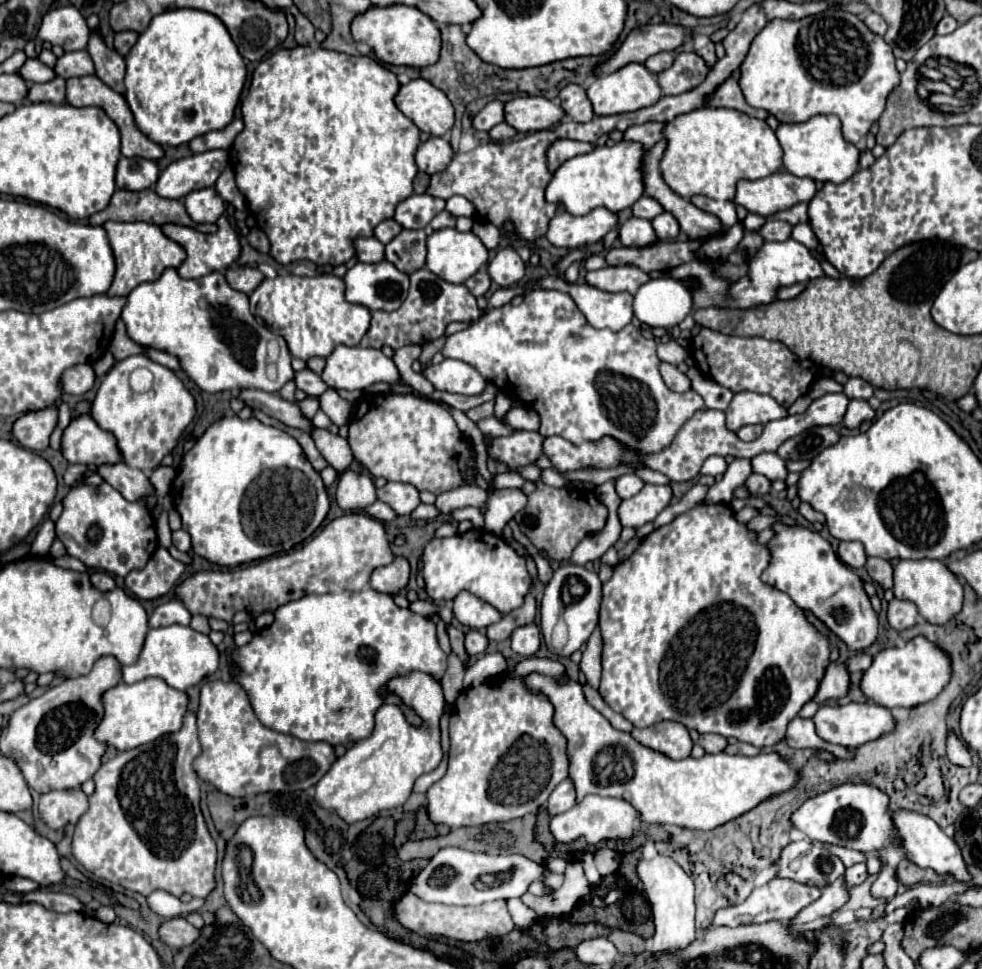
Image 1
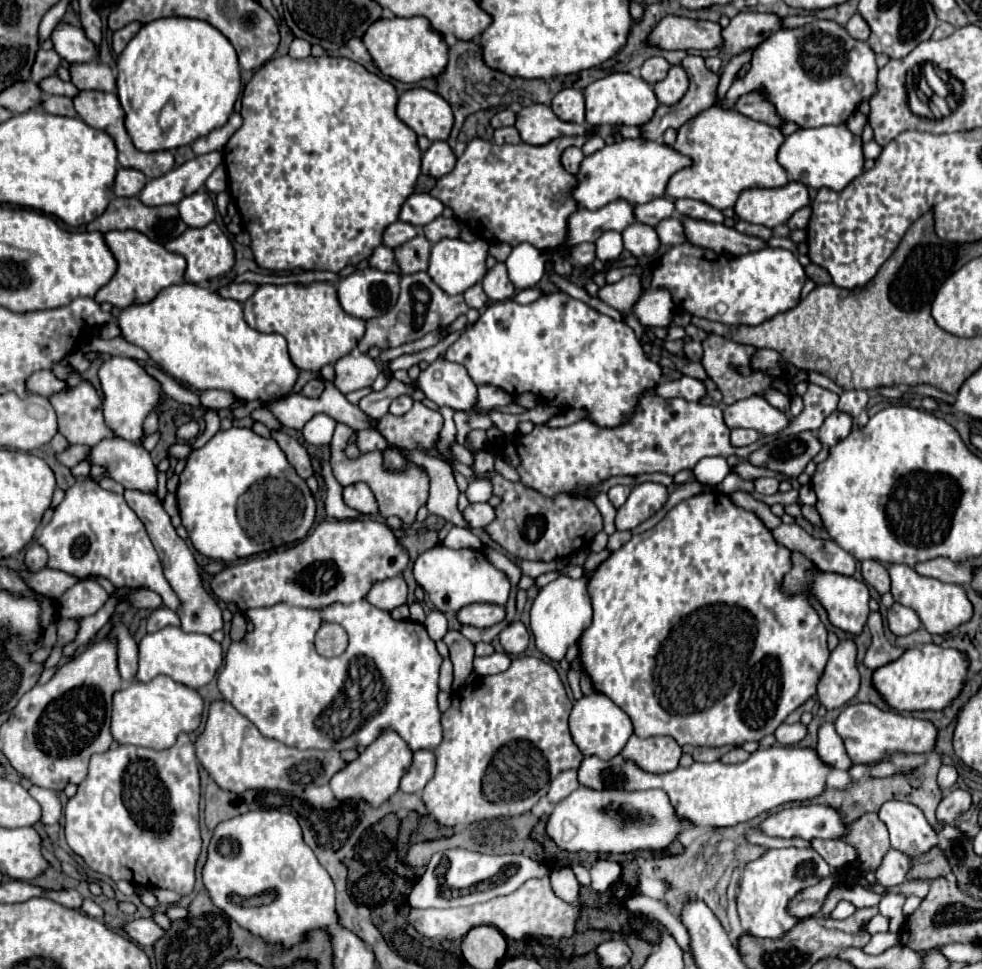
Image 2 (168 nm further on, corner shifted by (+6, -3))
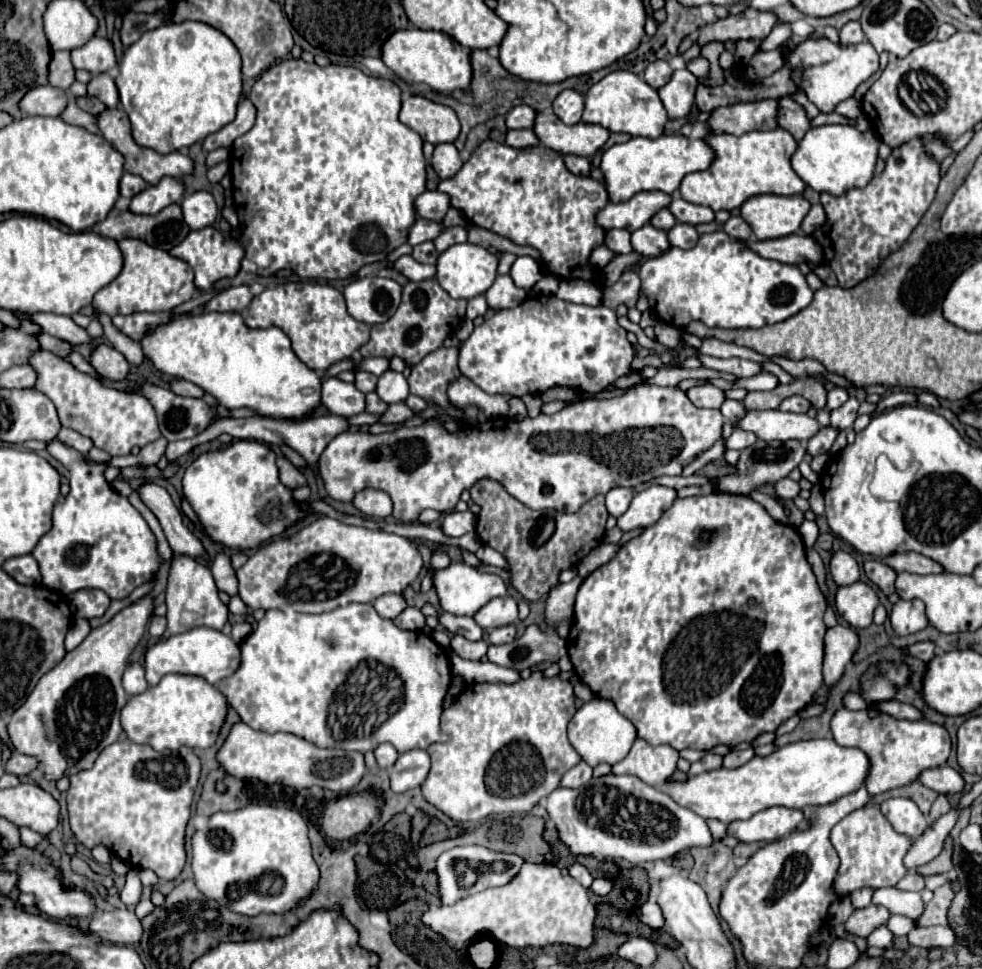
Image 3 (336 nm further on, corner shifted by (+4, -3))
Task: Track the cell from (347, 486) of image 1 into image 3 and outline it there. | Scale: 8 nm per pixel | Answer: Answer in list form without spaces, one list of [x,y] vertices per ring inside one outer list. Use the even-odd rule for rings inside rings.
[[[363,489],[361,493],[355,495],[353,505],[365,517],[373,517],[373,519],[385,519],[393,511],[391,497],[385,491],[379,491],[379,489]]]

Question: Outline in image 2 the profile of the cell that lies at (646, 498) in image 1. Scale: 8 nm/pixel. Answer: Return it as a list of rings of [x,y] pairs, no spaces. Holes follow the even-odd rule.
[[[641,483],[635,485],[629,499],[617,509],[615,525],[619,531],[635,529],[639,523],[647,521],[655,515],[667,501],[669,491],[665,485],[659,483]]]

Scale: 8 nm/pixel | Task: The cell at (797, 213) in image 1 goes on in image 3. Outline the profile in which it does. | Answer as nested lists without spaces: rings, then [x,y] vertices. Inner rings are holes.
[[[817,203],[817,205],[811,207],[811,211],[807,213],[807,217],[803,219],[803,229],[801,231],[807,233],[807,235],[811,235],[815,229],[819,229],[825,223],[825,219],[827,219],[827,213],[825,213],[823,205]]]

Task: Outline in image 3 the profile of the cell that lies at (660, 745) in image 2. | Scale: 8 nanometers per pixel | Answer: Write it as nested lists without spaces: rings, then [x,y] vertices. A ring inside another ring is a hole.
[[[637,739],[627,757],[611,767],[615,775],[637,775],[649,785],[661,785],[677,769],[679,753],[669,745],[649,745]]]

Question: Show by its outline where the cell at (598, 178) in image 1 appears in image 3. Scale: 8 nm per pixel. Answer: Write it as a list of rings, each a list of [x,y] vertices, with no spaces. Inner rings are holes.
[[[679,133],[663,135],[659,139],[649,137],[631,137],[627,143],[613,145],[603,153],[601,171],[605,175],[605,187],[613,203],[627,201],[639,191],[663,191],[673,193],[679,189],[681,179],[687,173],[705,171],[715,161],[715,151],[707,145],[705,139],[691,139]]]

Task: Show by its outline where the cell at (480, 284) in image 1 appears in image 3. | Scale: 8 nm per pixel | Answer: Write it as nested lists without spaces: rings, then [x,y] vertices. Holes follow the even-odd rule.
[[[483,295],[469,299],[469,305],[467,305],[467,317],[469,319],[475,319],[475,317],[487,315],[487,313],[489,313],[489,307],[487,307],[487,301]]]

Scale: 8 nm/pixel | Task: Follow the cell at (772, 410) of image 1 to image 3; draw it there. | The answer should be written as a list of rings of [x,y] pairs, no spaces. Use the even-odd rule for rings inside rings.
[[[779,409],[747,411],[739,427],[755,433],[763,441],[807,441],[821,429],[817,419],[811,419],[809,415],[783,413]]]

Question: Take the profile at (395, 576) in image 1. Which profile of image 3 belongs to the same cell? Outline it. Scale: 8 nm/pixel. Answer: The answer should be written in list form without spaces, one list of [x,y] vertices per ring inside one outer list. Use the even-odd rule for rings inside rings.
[[[383,595],[373,601],[373,607],[383,619],[395,619],[407,607],[407,603],[403,595]]]

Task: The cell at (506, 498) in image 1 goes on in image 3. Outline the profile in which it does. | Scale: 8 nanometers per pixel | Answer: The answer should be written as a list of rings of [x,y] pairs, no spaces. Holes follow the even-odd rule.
[[[451,511],[441,521],[441,531],[447,537],[455,537],[455,539],[469,533],[469,531],[475,531],[475,515],[471,511],[463,511],[463,513]]]

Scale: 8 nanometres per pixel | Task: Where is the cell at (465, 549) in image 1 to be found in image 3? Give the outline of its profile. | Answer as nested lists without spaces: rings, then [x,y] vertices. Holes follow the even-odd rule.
[[[451,563],[443,571],[437,569],[435,577],[433,577],[433,583],[435,583],[435,589],[439,593],[441,609],[447,611],[447,613],[453,613],[453,615],[475,615],[491,599],[507,595],[507,587],[505,587],[505,583],[499,575],[481,573],[467,563]]]

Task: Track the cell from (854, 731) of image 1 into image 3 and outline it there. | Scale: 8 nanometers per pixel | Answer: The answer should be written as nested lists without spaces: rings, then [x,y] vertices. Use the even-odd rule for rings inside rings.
[[[839,709],[831,717],[831,731],[839,745],[859,747],[869,755],[871,769],[865,787],[871,797],[911,785],[919,779],[921,771],[945,765],[951,753],[949,733],[945,731],[945,727],[931,721],[899,721],[891,715],[879,715],[871,719],[865,711]]]

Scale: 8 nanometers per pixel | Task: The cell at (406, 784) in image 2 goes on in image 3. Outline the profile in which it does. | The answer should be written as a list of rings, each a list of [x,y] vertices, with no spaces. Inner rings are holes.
[[[421,749],[401,753],[397,763],[391,767],[391,789],[395,793],[405,793],[409,789],[421,787],[429,773],[429,755]]]

